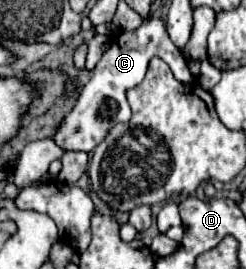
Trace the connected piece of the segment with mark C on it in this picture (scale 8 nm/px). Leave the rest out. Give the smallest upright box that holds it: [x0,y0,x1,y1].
[53,17,195,151]

